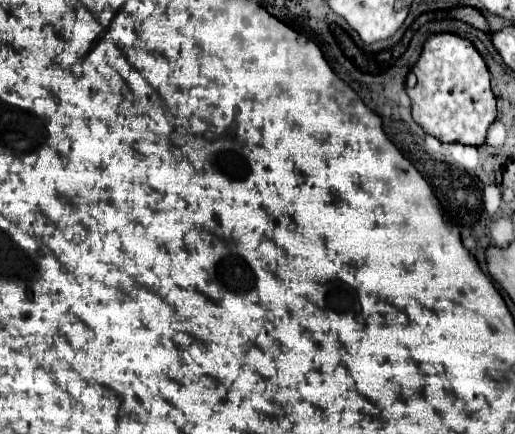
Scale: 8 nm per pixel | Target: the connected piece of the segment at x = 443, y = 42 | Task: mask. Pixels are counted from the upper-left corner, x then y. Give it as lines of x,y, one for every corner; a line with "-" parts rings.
452,33
430,35
410,69
418,77
416,87
408,93
414,121
442,143
482,145
488,127
496,119
496,97
490,89
486,63
474,45

